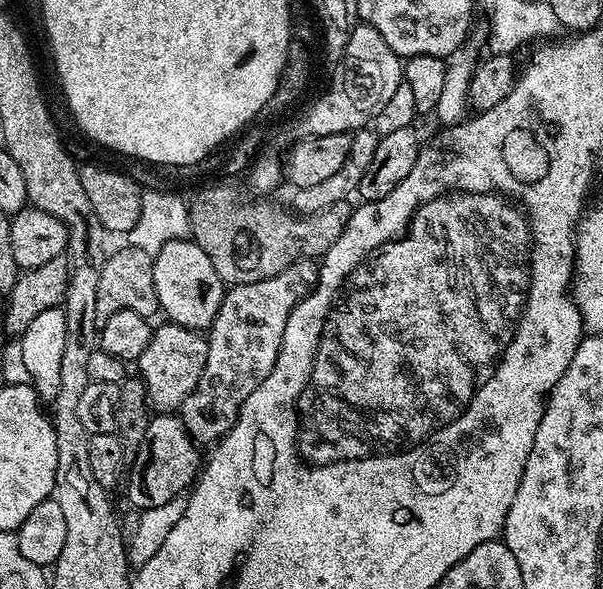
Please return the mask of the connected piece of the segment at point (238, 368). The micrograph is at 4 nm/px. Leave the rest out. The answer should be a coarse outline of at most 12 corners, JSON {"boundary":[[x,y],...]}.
{"boundary":[[305,258],[234,284],[178,410],[197,445],[232,429],[319,283]]}

